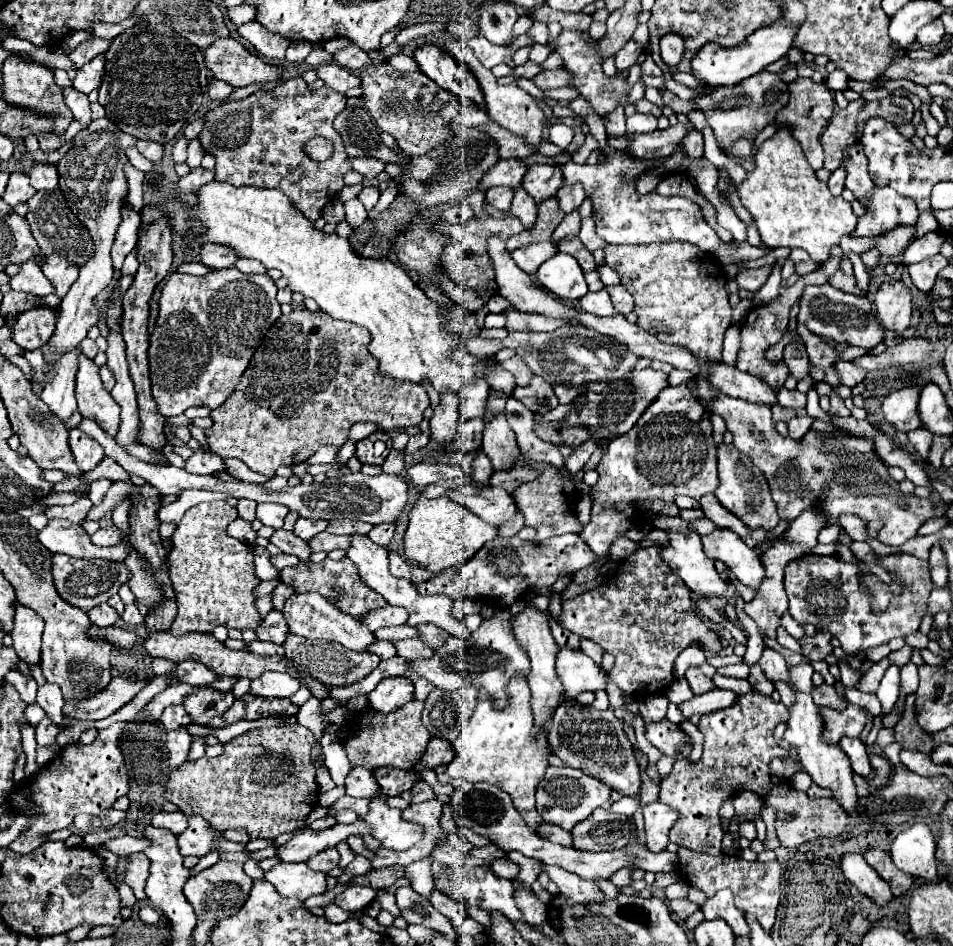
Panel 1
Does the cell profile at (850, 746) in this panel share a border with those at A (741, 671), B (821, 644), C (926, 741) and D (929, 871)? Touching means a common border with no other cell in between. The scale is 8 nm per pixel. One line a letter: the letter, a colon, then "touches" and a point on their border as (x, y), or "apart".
A: apart
B: apart
C: apart
D: apart

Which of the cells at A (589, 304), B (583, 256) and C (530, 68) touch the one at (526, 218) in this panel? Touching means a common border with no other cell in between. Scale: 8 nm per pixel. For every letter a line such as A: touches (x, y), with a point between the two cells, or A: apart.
A: apart
B: apart
C: apart

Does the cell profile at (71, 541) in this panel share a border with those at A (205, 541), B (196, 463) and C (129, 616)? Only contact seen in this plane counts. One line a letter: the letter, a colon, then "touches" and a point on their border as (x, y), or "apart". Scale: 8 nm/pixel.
A: apart
B: apart
C: apart

